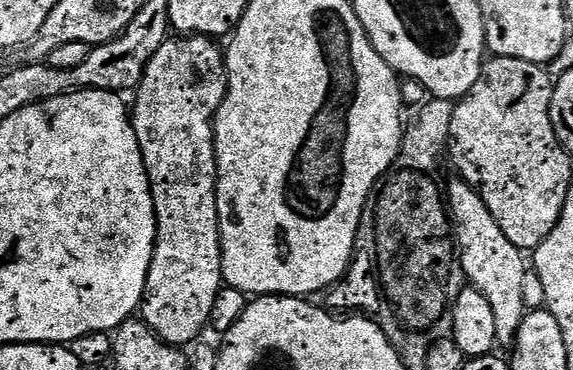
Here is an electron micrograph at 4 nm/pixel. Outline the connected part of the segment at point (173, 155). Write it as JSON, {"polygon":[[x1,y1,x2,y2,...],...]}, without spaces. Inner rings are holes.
{"polygon":[[205,35,167,38,166,43,160,45,160,49,156,49,152,61,148,61,144,77,138,82,136,94,133,96,133,98,135,97,134,107,132,103,134,132,136,133,136,141,140,141,140,153,144,157,144,165,150,178,150,192,152,193,154,212,156,213,154,252,152,253,152,265,148,269,148,277,142,294,140,318,142,322,147,323,162,338,163,343,168,343,170,346,179,349,185,348,187,346,185,343,192,342,202,330,207,330,212,305,216,305,218,292,224,286,222,278,222,242,218,232,218,206,216,205,216,197,218,196,218,162,214,159,214,119,217,117,220,105,226,96,226,57,223,48,221,46,218,48,214,43,217,42]]}

